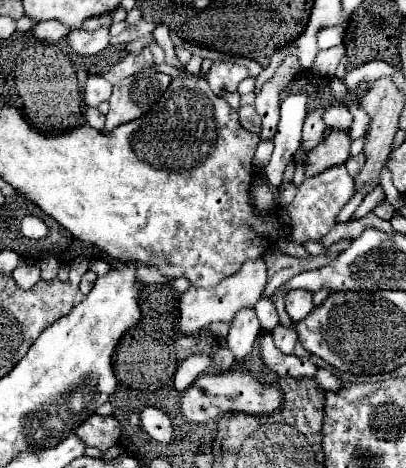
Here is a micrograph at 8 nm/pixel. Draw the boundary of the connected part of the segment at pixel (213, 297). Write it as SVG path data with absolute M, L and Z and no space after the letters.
M257 258L257 260L245 262L237 274L221 280L213 288L195 288L195 286L191 286L179 298L181 314L179 314L179 320L177 320L177 332L179 334L197 334L199 330L207 328L213 322L231 322L233 316L241 308L255 306L255 302L263 296L265 284L267 284L267 266L265 266L263 258Z

